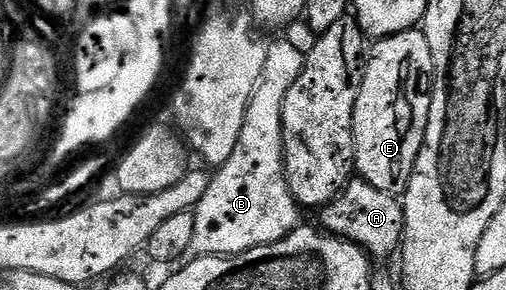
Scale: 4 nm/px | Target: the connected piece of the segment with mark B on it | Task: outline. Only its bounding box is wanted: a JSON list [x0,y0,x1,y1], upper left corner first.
[184,39,306,260]

